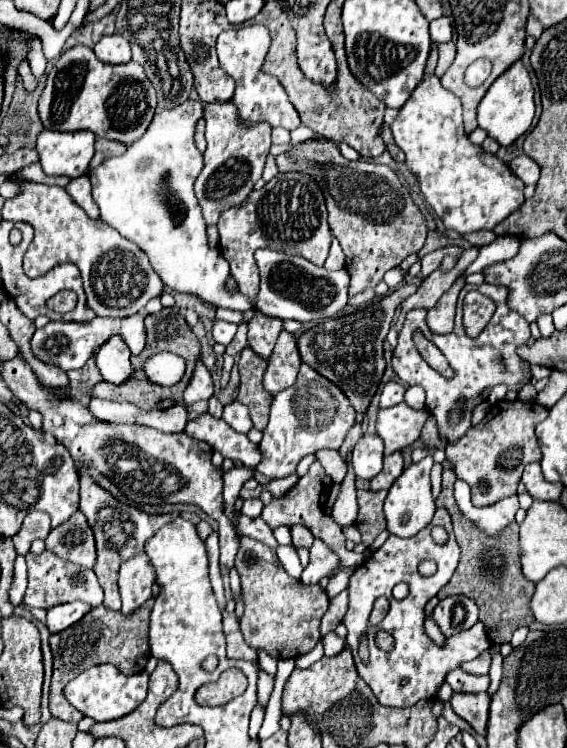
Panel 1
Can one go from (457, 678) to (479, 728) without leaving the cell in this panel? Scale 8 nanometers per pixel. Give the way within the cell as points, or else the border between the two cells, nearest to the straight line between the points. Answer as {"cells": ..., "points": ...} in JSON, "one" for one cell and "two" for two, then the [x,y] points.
{"cells":"two","points":[[454,693],[488,693]]}

